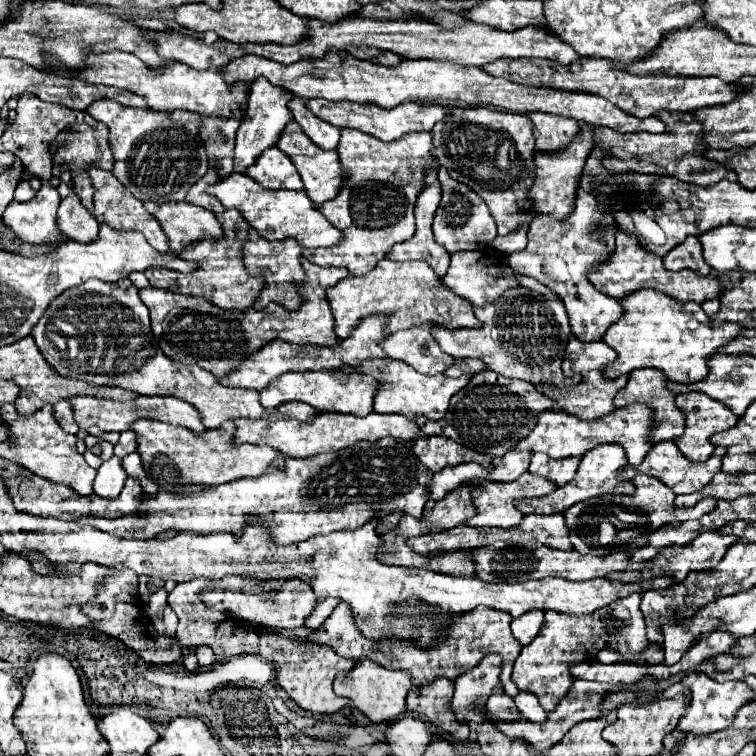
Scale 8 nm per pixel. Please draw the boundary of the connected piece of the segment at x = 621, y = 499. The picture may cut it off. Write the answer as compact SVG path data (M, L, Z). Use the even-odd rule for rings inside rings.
M638 474L632 482L636 486L636 492L632 496L602 494L598 498L578 502L566 510L566 526L570 528L570 542L574 544L574 550L578 550L580 554L596 556L604 556L614 550L638 550L646 546L650 534L664 524L700 518L702 514L712 512L718 502L714 498L704 498L692 508L678 508L674 506L674 492L670 492L670 488L666 488L666 484L662 484L660 480L654 480L654 476Z

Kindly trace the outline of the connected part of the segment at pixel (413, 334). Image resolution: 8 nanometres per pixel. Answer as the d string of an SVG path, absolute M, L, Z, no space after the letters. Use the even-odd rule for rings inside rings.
M420 324L408 330L398 330L382 340L382 348L386 356L402 360L422 374L440 374L456 360L440 350L438 342L432 338L432 328L434 324Z

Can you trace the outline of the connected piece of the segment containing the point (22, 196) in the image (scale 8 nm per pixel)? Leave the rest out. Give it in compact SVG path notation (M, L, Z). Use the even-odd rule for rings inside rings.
M22 180L16 188L16 202L28 202L36 196L36 192L30 188L30 184L26 180Z

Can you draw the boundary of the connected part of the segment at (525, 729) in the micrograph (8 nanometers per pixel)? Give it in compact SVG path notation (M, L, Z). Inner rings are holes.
M576 680L568 692L568 696L558 704L558 708L554 712L548 714L548 720L544 724L534 724L534 722L528 722L526 718L518 718L516 722L512 724L504 724L504 722L496 722L498 730L504 732L506 736L510 738L520 738L520 740L526 740L530 742L538 752L558 744L564 734L578 722L584 722L584 720L590 720L590 718L598 718L600 716L600 698L602 698L602 692L612 688L614 684L598 684L598 682L588 682L588 680Z

